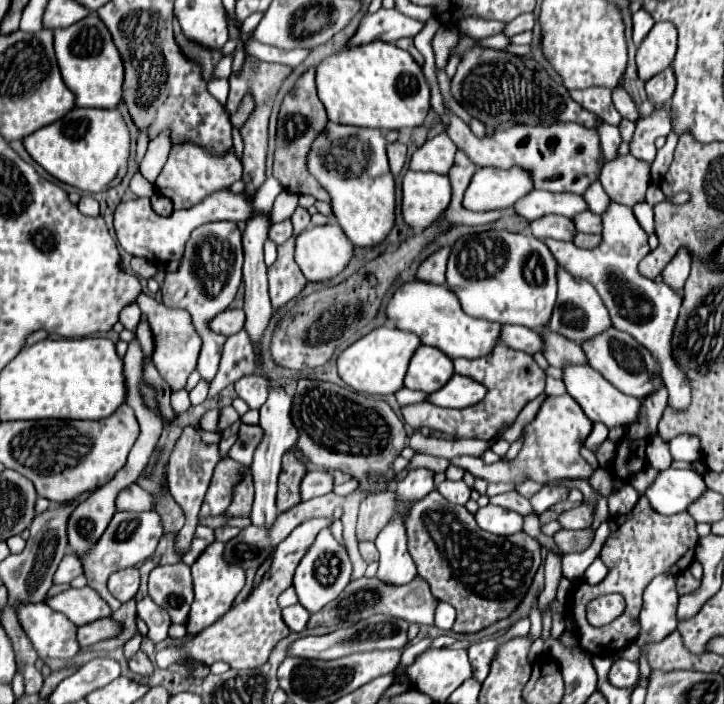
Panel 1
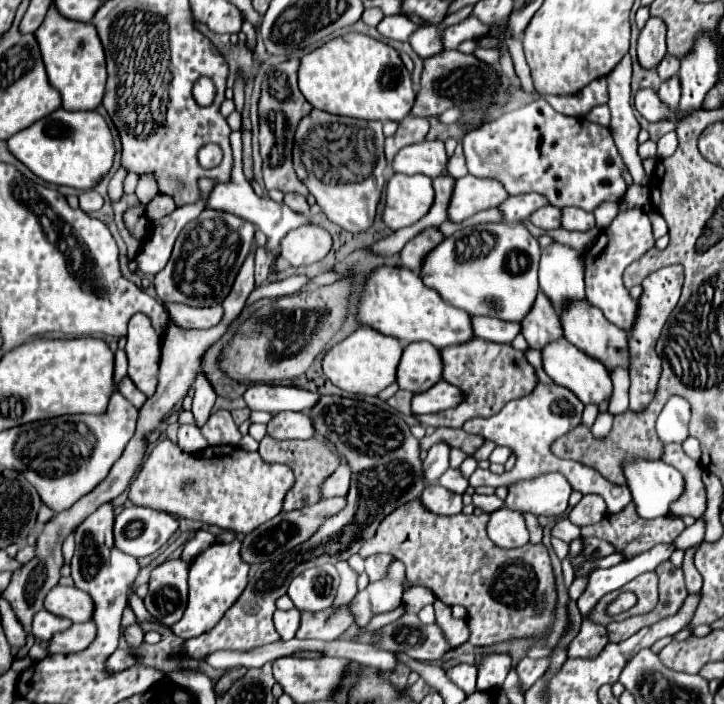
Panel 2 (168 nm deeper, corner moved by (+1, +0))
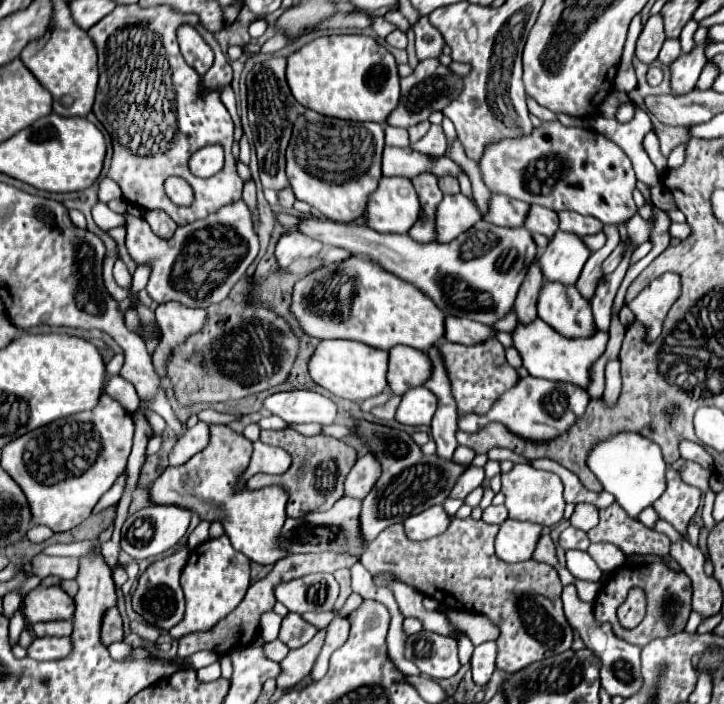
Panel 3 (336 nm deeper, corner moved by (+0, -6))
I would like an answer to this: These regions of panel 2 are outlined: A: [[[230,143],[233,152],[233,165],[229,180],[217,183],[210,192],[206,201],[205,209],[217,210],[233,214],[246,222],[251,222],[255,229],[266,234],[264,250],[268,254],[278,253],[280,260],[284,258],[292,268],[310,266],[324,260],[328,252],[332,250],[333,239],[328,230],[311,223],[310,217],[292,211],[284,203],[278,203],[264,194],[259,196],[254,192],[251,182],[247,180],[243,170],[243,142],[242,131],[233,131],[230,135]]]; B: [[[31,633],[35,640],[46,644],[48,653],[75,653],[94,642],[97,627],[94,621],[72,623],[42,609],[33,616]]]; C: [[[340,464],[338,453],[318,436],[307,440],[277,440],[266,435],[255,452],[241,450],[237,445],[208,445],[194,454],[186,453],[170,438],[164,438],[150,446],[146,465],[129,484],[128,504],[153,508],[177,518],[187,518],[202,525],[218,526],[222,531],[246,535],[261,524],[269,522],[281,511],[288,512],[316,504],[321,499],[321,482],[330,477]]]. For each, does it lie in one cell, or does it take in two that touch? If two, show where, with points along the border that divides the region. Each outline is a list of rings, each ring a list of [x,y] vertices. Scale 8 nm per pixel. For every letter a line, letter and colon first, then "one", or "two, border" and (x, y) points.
A: two, border (310, 223), (292, 229), (279, 242), (278, 252)
B: two, border (72, 624), (66, 629), (58, 631), (47, 644)
C: two, border (258, 451), (265, 461), (284, 463), (291, 469), (294, 479), (284, 494), (282, 510)

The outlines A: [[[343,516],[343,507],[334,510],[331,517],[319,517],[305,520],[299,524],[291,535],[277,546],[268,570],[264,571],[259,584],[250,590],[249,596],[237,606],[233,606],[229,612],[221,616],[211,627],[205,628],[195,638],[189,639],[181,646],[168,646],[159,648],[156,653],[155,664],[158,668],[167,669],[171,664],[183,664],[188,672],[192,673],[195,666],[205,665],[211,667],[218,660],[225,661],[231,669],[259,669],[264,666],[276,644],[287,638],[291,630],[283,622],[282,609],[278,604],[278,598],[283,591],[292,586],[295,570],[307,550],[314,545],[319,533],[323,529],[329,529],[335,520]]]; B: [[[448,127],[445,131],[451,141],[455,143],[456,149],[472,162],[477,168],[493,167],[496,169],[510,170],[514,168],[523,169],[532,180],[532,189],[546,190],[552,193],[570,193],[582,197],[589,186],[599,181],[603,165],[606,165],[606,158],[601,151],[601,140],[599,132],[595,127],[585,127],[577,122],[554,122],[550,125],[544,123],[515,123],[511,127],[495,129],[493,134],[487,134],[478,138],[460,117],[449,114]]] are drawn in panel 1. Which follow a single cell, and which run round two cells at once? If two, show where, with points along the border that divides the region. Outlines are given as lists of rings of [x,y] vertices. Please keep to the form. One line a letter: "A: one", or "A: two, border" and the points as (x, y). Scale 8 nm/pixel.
A: one
B: one

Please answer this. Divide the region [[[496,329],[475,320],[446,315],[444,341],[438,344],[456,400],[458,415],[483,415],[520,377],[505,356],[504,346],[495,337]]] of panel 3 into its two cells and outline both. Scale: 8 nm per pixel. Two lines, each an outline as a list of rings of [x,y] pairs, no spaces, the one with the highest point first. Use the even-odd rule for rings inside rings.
[[[446,315],[444,320],[444,341],[473,345],[495,337],[495,334],[496,329],[475,320],[453,315]]]
[[[496,337],[473,345],[442,341],[438,347],[451,380],[459,416],[483,415],[490,411],[499,396],[518,384],[520,377],[516,369],[507,362],[504,346]]]

